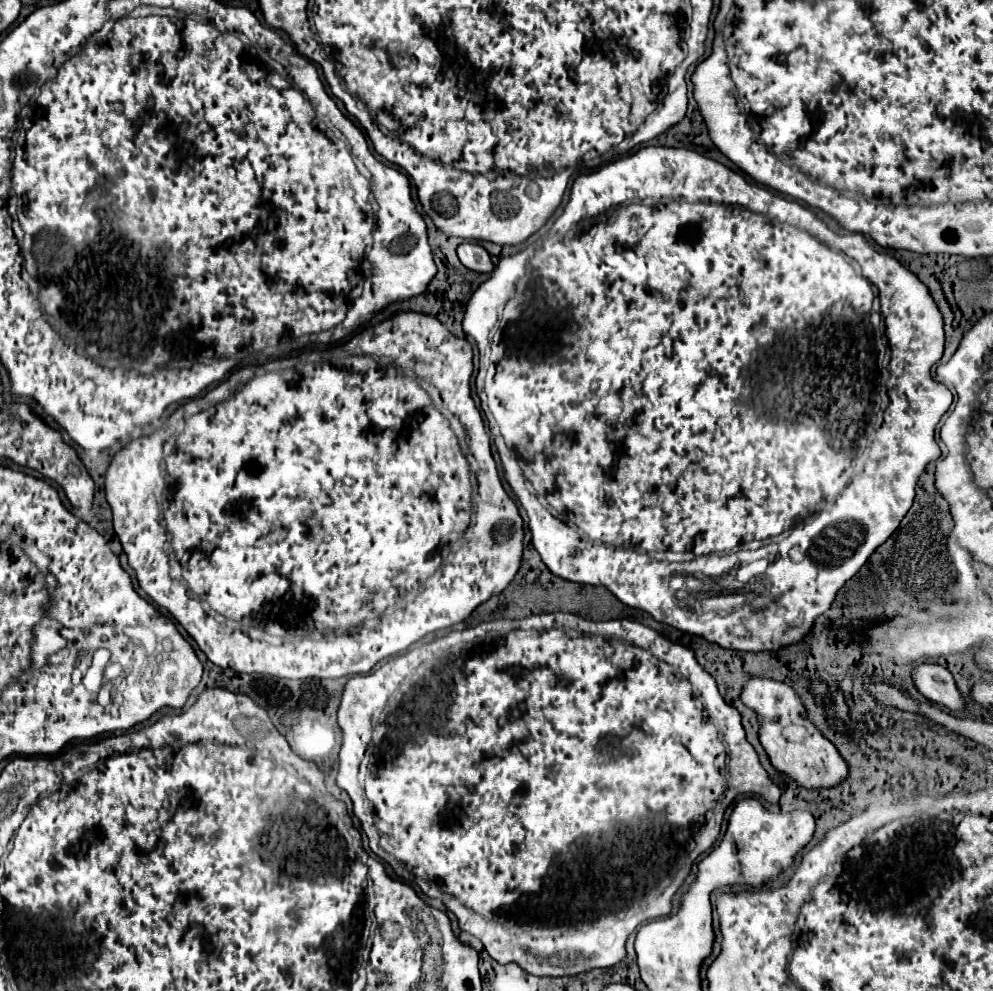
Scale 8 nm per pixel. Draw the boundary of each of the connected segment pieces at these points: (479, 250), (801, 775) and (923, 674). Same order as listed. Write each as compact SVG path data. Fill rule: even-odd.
M462 243L462 245L458 247L458 257L460 257L462 265L468 267L470 271L492 273L492 269L494 269L488 251L486 251L484 247L480 247L480 245L474 245L474 243Z
M752 677L752 681L748 681L748 685L744 687L740 699L746 707L754 709L760 715L760 743L766 749L770 763L776 771L788 775L806 789L830 789L848 779L848 763L840 757L838 749L828 739L824 739L824 735L804 717L804 705L800 697L786 683L778 683L772 679L768 681L764 677ZM792 727L806 729L804 743L792 743L782 735L784 729Z
M920 663L912 669L916 689L930 701L946 705L950 711L964 707L964 699L950 675L950 671L936 663Z

